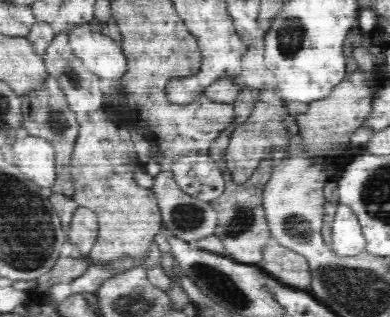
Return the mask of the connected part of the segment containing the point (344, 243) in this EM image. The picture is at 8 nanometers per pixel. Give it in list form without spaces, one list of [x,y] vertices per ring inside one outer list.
[[[338,204],[337,206],[332,225],[332,248],[334,248],[340,256],[354,256],[356,252],[366,251],[362,225],[359,223],[356,213],[352,211],[347,204]]]

